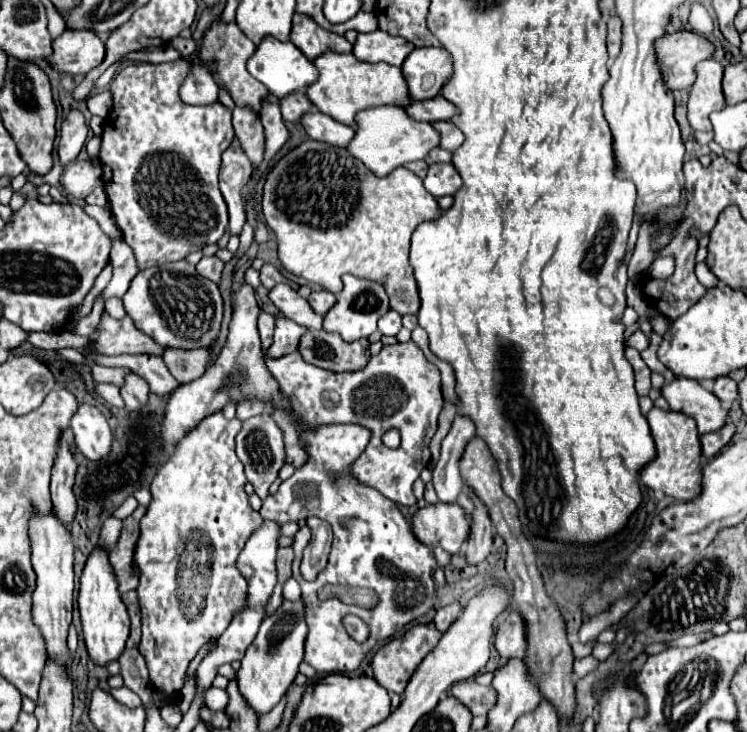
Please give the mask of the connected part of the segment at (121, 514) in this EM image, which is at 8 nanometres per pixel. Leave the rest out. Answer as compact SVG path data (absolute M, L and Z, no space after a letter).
M131 496L131 498L127 498L127 500L119 506L119 510L115 510L115 514L113 514L113 516L117 516L117 518L125 520L129 514L133 514L133 510L135 510L137 506L139 506L139 504L137 504L137 500Z

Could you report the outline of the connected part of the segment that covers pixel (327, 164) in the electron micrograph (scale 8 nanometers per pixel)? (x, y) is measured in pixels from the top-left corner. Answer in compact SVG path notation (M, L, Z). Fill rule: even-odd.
M303 142L301 146L297 146L293 152L289 152L285 158L281 158L267 174L267 180L265 180L265 186L263 186L263 202L261 202L261 210L263 210L263 216L265 216L265 224L273 230L275 234L275 240L277 240L277 246L279 246L279 260L281 264L285 266L285 270L289 270L291 274L299 276L299 278L305 278L307 282L315 282L319 284L321 288L333 292L333 294L339 294L343 284L341 284L341 276L343 274L355 274L357 278L363 278L363 280L373 280L373 282L379 282L387 288L387 294L389 294L389 304L391 304L391 310L399 312L399 314L417 314L419 310L419 288L417 288L417 282L415 282L415 276L413 276L413 268L409 264L409 240L411 240L411 234L413 230L421 224L421 222L427 222L427 220L437 220L441 216L441 210L439 210L439 204L437 200L425 190L423 186L423 180L419 176L415 176L413 172L405 170L405 168L397 168L393 170L389 176L385 178L379 178L375 174L371 174L367 170L367 166L363 166L363 162L359 162L357 158L353 158L349 154L347 148L339 150L337 146L327 146L325 142Z

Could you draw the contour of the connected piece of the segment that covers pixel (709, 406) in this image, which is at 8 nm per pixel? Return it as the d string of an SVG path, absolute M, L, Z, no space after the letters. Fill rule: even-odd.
M675 378L671 384L661 388L661 394L669 402L671 410L695 418L699 434L719 430L727 424L729 412L721 406L719 398L695 380Z

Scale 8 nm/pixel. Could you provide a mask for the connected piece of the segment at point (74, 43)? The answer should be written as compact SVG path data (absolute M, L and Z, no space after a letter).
M65 30L51 42L53 54L45 56L49 66L59 74L85 76L105 58L103 40L91 30Z

